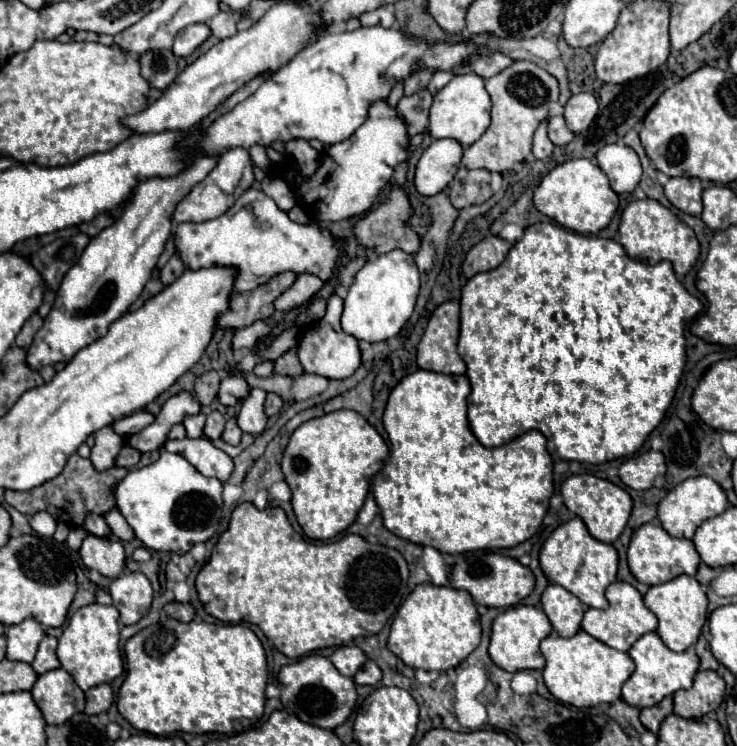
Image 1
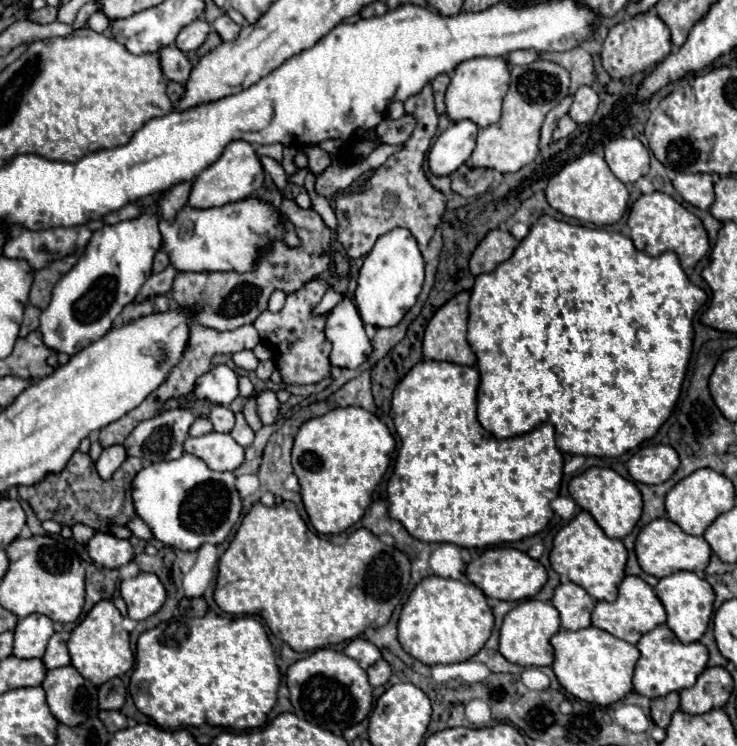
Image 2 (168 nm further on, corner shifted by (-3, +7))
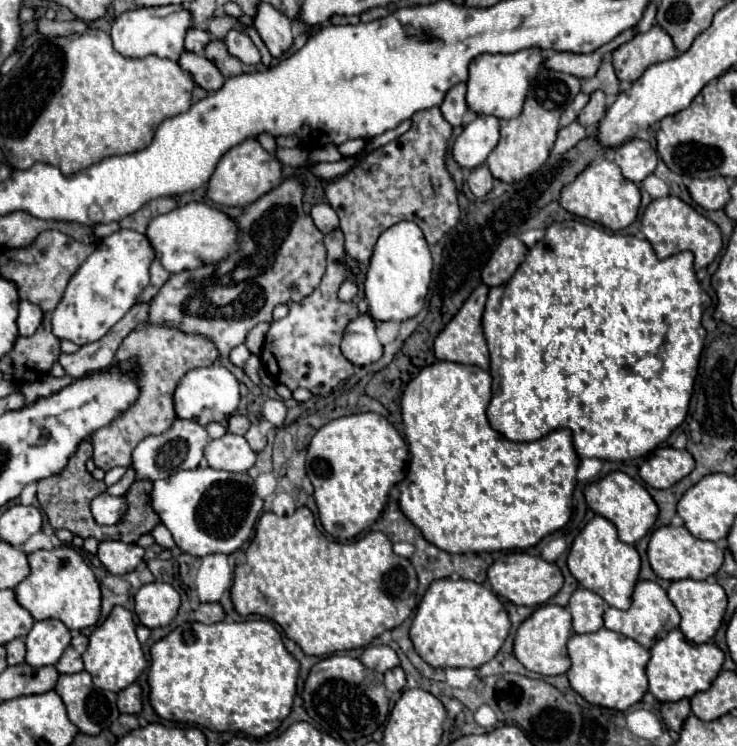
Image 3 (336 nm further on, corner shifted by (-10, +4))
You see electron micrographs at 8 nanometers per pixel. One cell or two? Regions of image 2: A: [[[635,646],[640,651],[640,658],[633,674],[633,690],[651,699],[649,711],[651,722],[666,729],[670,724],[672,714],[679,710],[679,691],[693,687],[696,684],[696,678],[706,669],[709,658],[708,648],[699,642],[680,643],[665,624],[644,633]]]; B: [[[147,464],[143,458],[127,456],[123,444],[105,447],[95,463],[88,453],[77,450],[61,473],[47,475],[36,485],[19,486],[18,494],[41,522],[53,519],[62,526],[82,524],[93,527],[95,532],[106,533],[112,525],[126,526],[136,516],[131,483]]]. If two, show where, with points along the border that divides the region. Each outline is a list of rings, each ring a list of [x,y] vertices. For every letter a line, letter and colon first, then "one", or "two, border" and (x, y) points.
A: two, border (678, 692), (668, 692), (651, 700)
B: two, border (127, 456), (115, 469), (110, 478), (103, 478), (96, 471), (95, 463)

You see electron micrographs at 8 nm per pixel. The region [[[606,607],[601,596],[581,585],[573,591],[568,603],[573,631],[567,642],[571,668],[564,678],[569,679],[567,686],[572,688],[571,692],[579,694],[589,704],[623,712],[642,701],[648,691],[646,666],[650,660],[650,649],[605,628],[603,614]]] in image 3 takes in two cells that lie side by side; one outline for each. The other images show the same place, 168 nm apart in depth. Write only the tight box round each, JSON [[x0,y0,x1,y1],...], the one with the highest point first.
[[568,585,606,634],[564,627,650,712]]

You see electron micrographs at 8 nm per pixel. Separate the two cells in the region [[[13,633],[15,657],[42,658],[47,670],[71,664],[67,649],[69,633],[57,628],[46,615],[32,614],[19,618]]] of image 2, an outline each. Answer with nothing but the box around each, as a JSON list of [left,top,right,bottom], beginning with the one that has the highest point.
[[13,615,56,659],[42,628,71,670]]

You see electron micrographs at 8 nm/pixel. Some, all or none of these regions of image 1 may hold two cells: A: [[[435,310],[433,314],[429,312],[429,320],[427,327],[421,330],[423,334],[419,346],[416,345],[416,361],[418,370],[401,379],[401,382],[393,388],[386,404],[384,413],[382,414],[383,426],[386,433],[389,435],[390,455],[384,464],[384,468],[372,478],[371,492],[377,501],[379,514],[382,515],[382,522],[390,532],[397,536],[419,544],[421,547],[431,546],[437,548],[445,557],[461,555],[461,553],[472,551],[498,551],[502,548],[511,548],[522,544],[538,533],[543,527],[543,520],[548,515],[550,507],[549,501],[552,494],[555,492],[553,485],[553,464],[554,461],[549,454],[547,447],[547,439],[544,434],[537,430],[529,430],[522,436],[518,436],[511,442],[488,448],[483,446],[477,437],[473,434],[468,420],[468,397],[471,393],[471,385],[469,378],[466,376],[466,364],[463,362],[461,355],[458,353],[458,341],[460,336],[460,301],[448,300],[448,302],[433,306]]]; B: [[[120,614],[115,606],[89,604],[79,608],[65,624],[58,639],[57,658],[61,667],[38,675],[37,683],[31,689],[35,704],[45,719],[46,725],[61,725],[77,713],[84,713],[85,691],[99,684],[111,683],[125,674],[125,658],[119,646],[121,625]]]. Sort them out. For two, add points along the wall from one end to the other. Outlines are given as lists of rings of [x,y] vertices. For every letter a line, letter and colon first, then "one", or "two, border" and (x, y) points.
A: two, border (418, 369), (442, 373), (465, 375)
B: two, border (61, 667), (72, 679), (84, 691)

